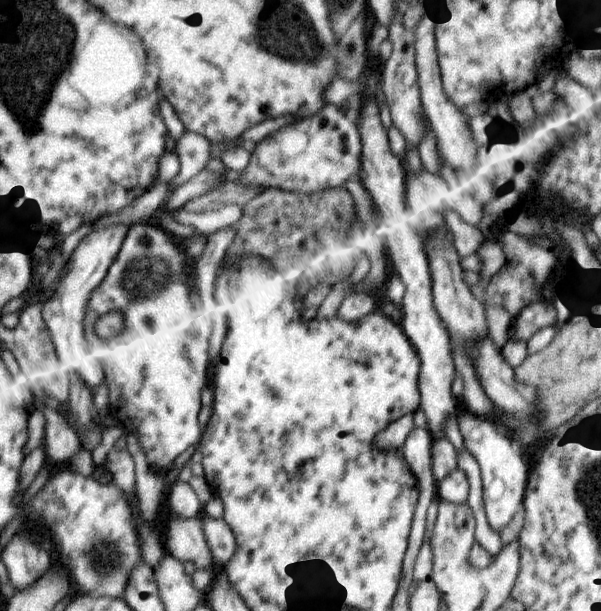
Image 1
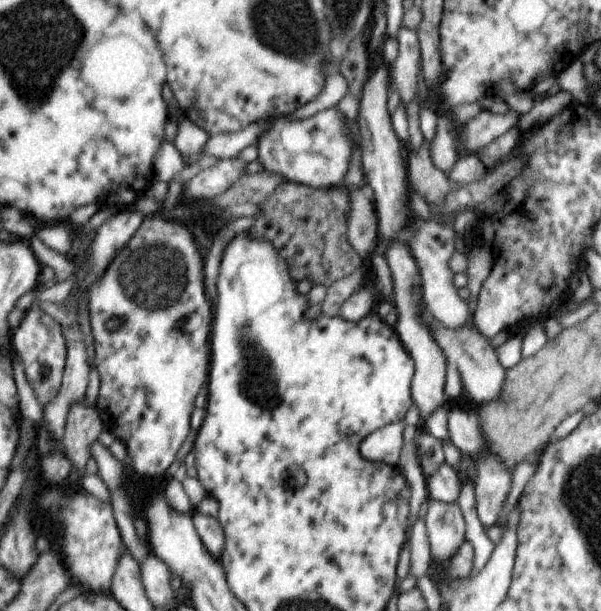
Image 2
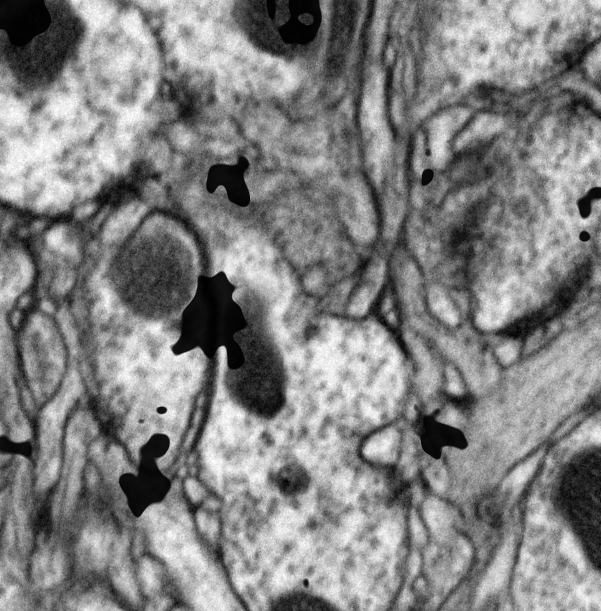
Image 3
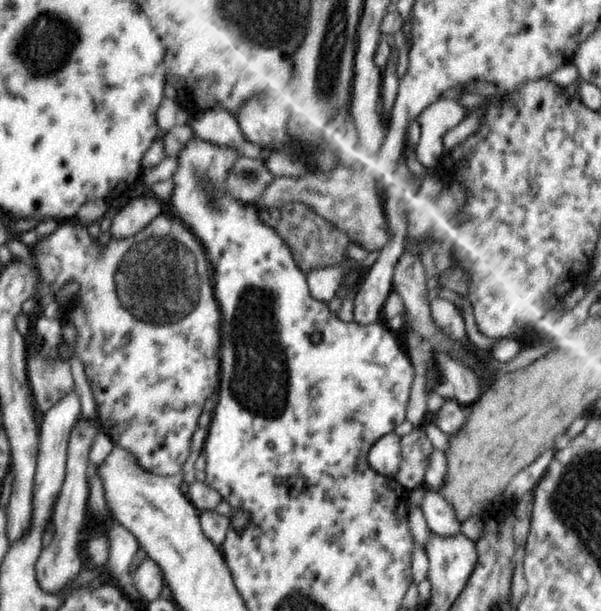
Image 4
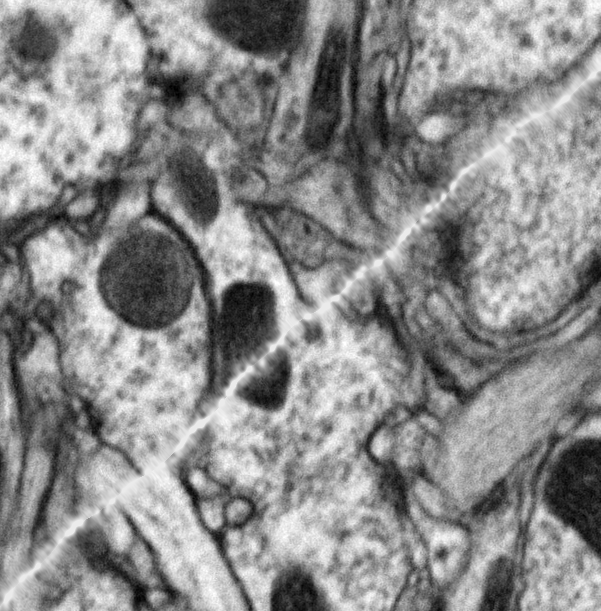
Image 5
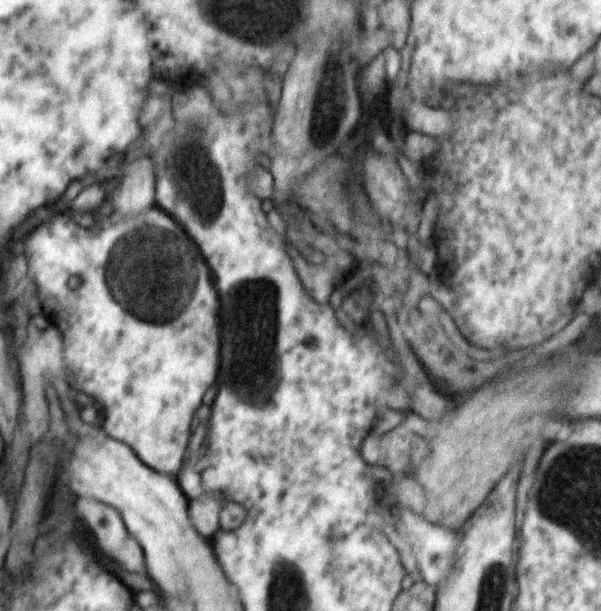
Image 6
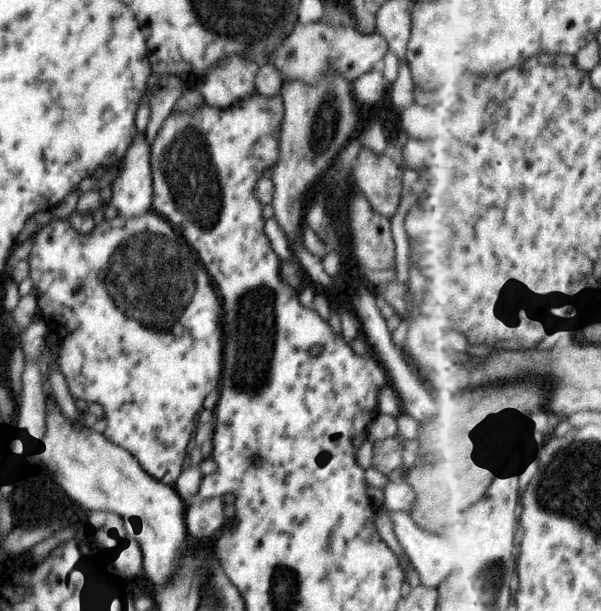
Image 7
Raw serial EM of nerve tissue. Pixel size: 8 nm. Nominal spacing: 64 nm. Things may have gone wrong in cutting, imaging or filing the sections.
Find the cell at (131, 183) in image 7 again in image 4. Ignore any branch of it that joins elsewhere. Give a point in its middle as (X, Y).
(139, 212)

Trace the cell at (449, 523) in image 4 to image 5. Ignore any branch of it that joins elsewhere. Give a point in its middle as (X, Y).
(432, 503)

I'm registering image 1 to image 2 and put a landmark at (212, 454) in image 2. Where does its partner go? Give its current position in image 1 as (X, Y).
(219, 451)

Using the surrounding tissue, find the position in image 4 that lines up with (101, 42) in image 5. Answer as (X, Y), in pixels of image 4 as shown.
(112, 42)

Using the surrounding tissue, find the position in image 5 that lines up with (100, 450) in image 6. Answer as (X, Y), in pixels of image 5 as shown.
(95, 455)

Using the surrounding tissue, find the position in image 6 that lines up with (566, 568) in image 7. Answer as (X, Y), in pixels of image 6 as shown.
(566, 574)

